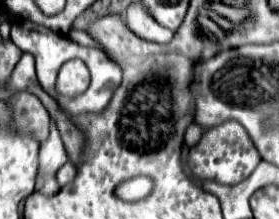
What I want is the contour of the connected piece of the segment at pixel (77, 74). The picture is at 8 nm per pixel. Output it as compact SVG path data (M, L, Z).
M69 60L61 66L55 92L61 96L79 96L83 94L90 85L90 74L83 60Z

